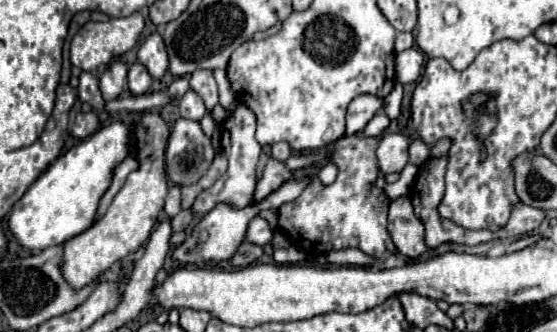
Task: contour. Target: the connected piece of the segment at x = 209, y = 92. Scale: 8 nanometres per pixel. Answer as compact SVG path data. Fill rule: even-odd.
M195 70L191 74L191 88L203 98L207 111L210 112L215 104L219 104L219 92L217 92L217 82L213 78L211 70Z

